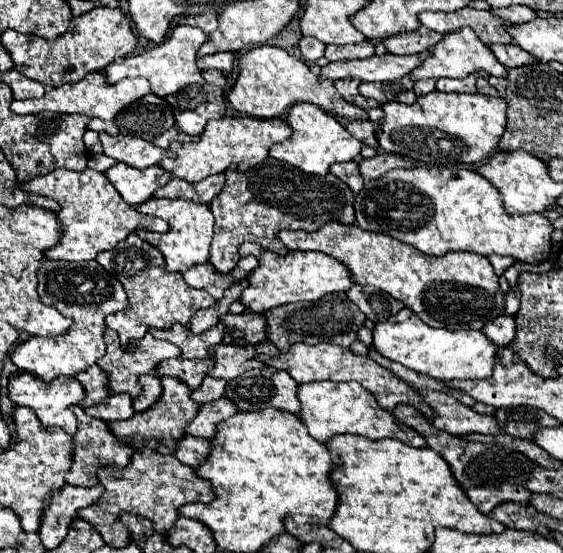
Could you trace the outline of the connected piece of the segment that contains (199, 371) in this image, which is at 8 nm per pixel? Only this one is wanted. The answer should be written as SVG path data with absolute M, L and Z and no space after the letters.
M167 359L167 361L161 361L153 375L155 377L163 377L163 375L169 375L169 377L177 377L179 381L187 383L187 387L191 389L197 389L203 381L203 377L207 375L207 371L211 369L213 361L211 359Z

